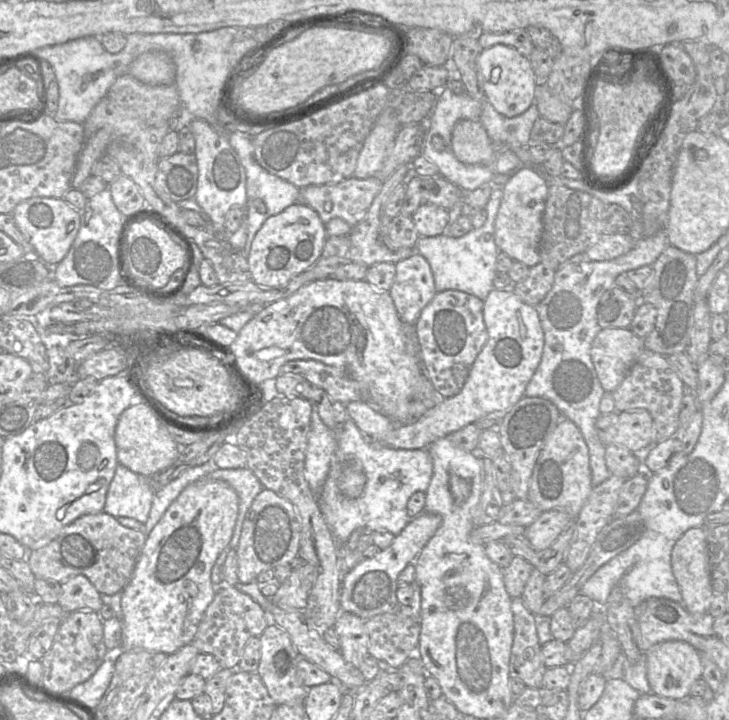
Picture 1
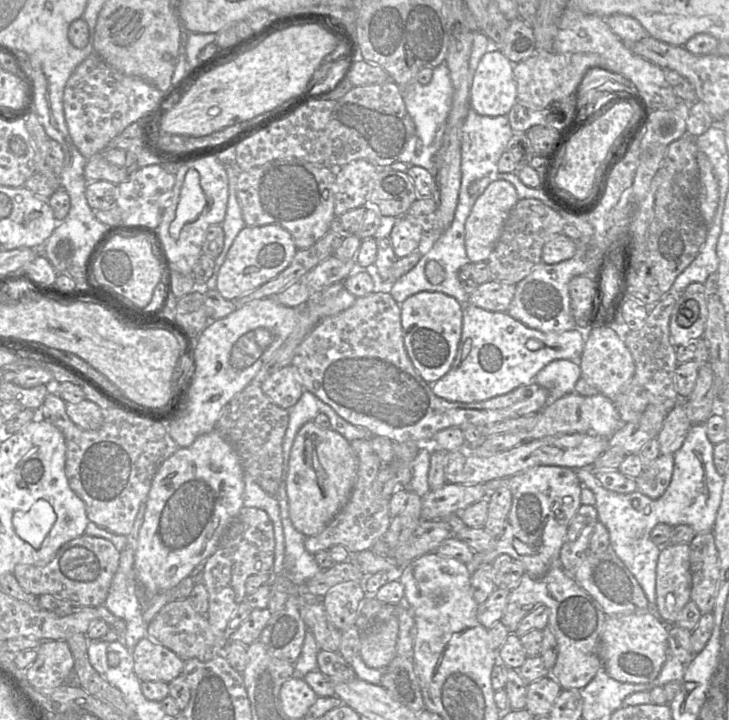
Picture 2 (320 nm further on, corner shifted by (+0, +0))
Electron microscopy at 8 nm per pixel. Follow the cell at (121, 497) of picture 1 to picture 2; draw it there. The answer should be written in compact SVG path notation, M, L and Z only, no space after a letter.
M127 543L121 551L118 569L112 580L104 606L126 623L125 647L132 653L137 643L147 636L147 625L137 598L134 571L135 548Z

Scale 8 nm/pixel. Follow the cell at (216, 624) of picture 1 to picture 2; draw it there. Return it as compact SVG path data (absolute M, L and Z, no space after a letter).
M188 599L173 600L165 604L147 625L147 636L173 651L183 661L193 658L209 661L224 655L228 645L228 631L213 628L206 616L193 609Z

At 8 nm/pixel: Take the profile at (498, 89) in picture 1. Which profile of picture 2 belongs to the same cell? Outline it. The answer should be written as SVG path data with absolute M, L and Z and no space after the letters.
M496 47L485 52L474 73L470 107L483 116L504 116L517 102L514 64Z

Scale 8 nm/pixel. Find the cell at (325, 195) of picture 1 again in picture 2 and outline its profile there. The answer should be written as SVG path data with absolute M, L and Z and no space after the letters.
M286 158L241 171L237 179L236 196L246 226L278 225L291 234L295 246L301 250L309 248L330 231L330 224L335 218L335 186L335 169L297 158Z

